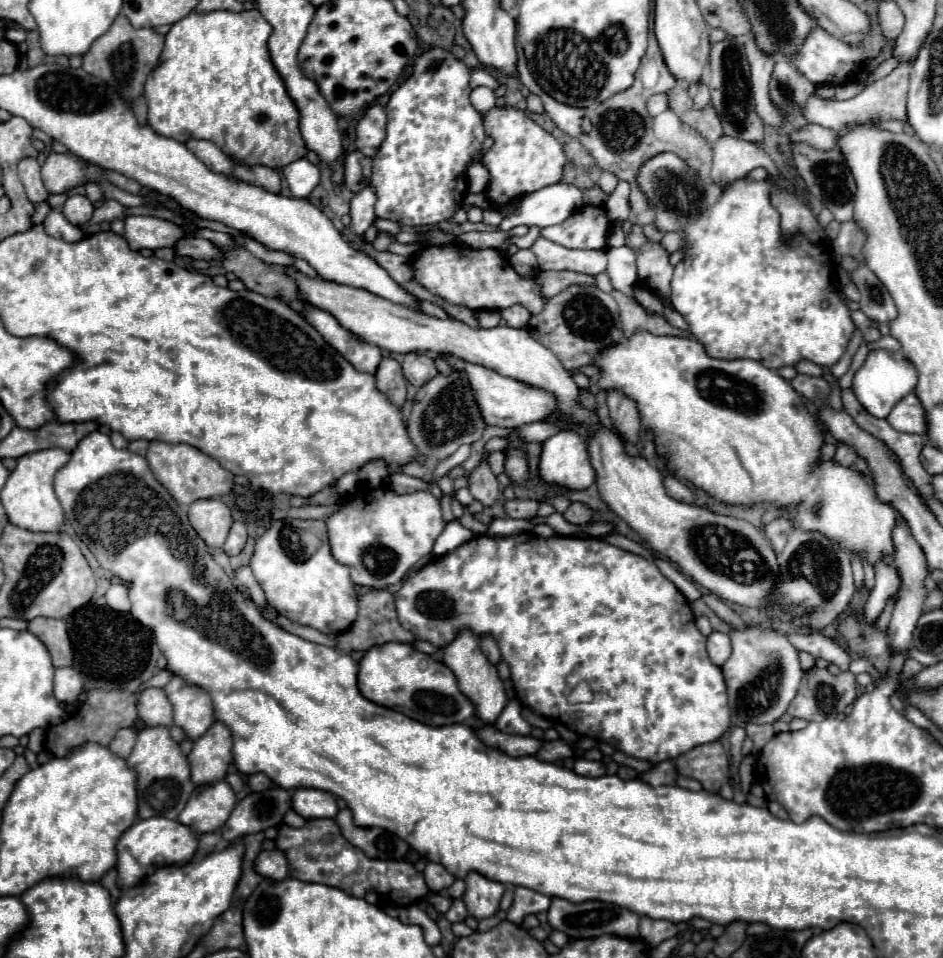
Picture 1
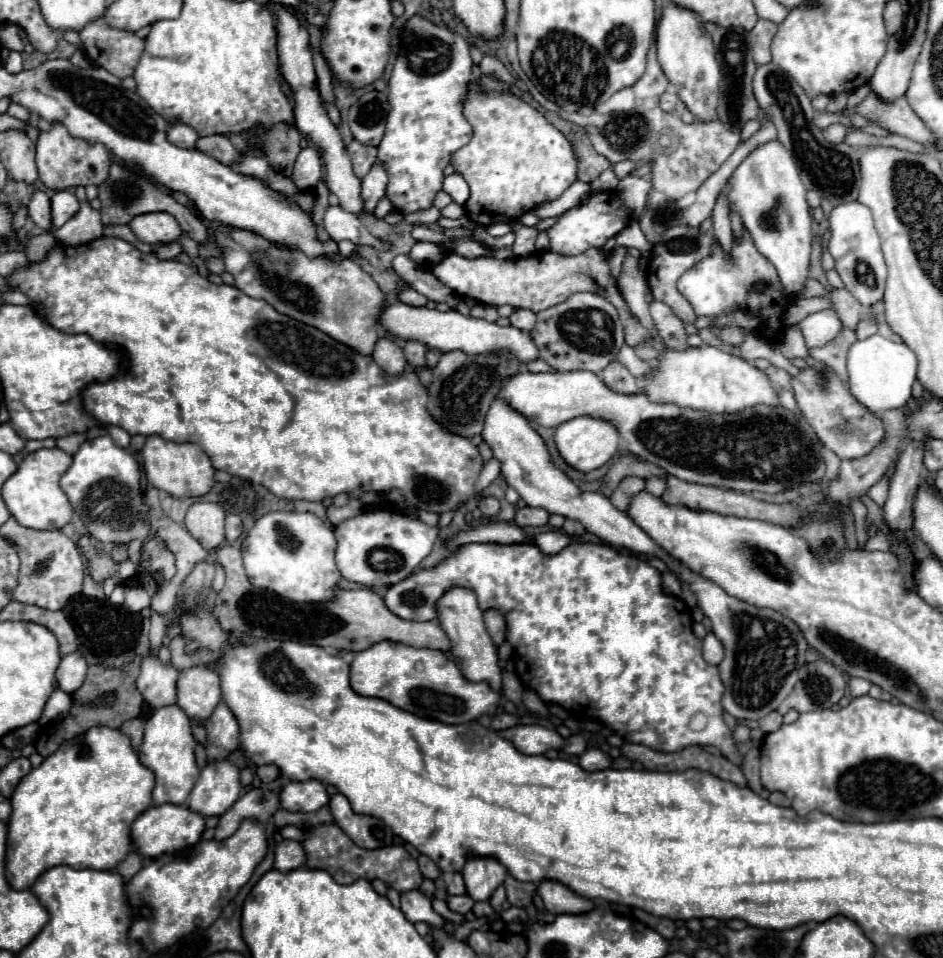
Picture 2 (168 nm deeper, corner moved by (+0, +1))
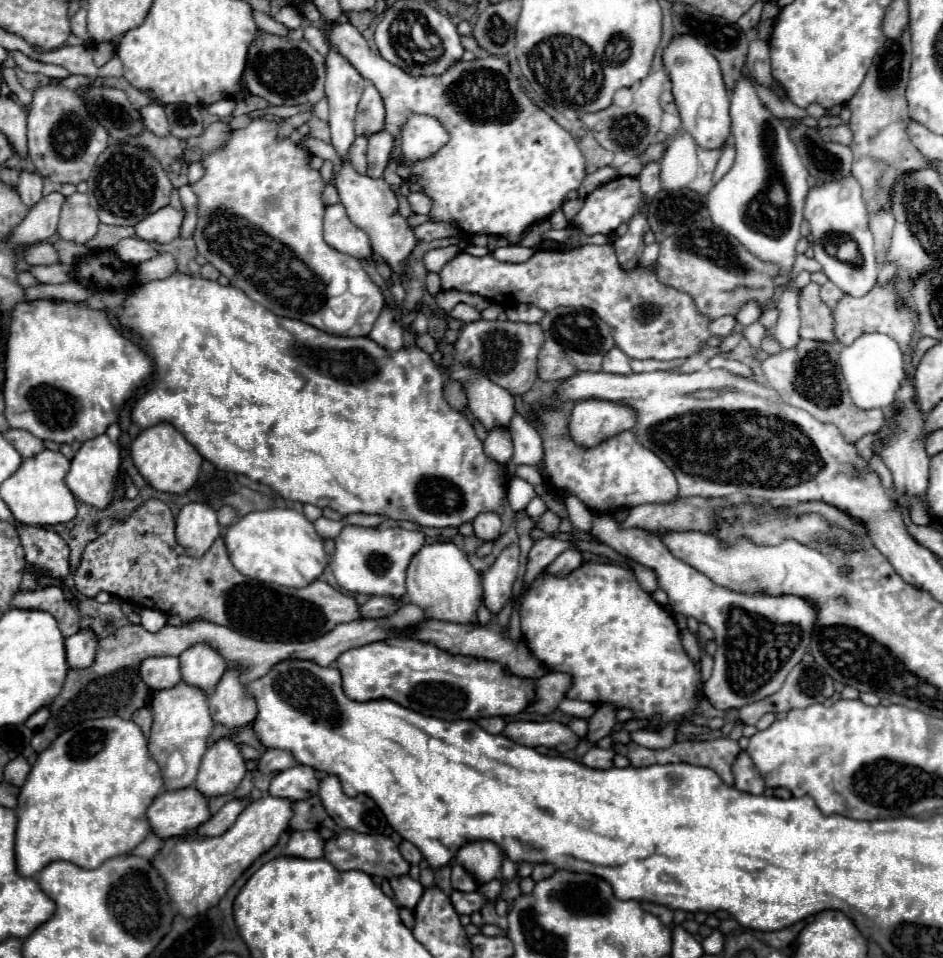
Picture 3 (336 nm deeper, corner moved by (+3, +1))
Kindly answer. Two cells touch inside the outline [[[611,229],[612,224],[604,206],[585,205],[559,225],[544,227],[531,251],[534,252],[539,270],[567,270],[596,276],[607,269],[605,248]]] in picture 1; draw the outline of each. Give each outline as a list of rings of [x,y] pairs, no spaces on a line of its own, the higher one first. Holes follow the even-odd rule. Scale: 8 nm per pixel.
[[[585,205],[559,225],[544,227],[540,235],[567,249],[601,250],[607,248],[611,229],[604,206]]]
[[[538,237],[531,247],[538,268],[542,271],[575,271],[596,276],[607,269],[605,249],[574,250],[553,243],[545,237]]]

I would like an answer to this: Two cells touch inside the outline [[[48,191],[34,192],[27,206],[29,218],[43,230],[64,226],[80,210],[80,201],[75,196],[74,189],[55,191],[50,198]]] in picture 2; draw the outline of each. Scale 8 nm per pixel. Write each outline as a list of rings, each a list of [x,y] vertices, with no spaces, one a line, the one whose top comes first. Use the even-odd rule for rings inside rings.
[[[74,189],[55,191],[51,197],[53,229],[64,226],[80,210]]]
[[[48,191],[34,192],[27,206],[29,218],[43,230],[53,231],[52,205]]]

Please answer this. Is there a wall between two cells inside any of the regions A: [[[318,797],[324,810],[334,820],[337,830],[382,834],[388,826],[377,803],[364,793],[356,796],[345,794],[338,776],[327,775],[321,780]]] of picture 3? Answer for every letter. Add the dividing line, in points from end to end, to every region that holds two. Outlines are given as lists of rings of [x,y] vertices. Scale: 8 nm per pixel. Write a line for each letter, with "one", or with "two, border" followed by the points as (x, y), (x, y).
A: one

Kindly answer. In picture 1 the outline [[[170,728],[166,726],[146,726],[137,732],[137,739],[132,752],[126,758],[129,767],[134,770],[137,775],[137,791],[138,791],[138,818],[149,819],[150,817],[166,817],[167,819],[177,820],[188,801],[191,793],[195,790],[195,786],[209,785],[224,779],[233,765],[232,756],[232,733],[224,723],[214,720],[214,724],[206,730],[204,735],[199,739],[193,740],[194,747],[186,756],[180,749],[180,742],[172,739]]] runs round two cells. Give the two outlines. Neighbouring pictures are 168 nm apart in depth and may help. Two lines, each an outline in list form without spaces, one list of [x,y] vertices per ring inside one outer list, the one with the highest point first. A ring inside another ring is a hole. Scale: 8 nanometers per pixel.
[[[214,720],[214,724],[199,739],[193,740],[194,747],[187,756],[191,770],[191,779],[195,786],[209,785],[224,779],[233,765],[232,733],[224,723]]]
[[[146,726],[137,732],[134,748],[125,760],[137,775],[139,819],[161,816],[177,820],[195,790],[188,758],[182,753],[180,742],[172,738],[169,727]]]

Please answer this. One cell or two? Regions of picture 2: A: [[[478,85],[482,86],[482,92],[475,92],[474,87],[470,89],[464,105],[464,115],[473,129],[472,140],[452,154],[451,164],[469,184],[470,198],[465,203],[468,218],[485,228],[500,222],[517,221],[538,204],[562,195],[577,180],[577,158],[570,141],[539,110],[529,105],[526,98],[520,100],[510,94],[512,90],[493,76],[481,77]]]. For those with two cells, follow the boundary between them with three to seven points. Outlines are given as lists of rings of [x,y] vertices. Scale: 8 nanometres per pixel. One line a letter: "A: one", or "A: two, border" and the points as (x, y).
A: one

